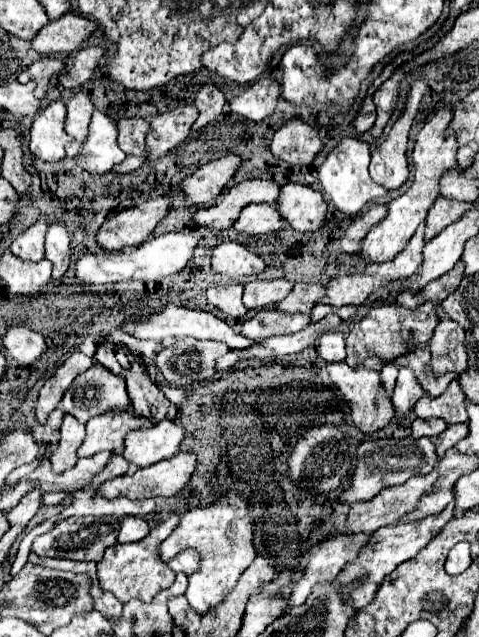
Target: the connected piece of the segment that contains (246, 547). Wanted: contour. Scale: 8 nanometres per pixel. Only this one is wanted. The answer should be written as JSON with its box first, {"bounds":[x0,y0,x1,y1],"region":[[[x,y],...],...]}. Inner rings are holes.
{"bounds":[159,490,255,614],"region":[[[227,490],[225,496],[215,504],[207,508],[195,508],[181,516],[181,522],[177,530],[159,546],[159,554],[162,562],[168,563],[183,548],[195,548],[201,554],[201,564],[195,574],[189,576],[189,588],[185,592],[185,598],[189,600],[189,606],[197,614],[207,614],[211,608],[225,602],[227,594],[235,588],[235,582],[247,570],[247,566],[255,558],[253,548],[253,520],[249,516],[247,500],[235,492]]]}

